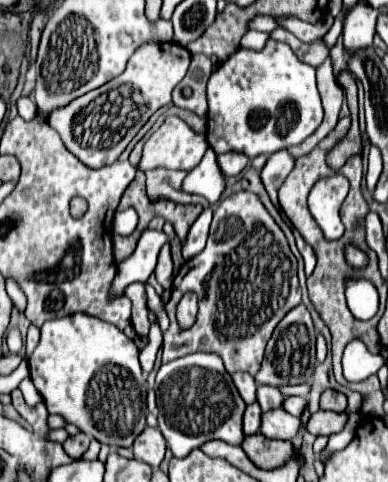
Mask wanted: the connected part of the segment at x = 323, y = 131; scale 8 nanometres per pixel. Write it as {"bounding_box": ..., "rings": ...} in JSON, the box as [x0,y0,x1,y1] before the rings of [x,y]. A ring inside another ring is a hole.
{"bounding_box":[288,58,344,158],"rings":[[[330,58],[322,66],[316,68],[316,74],[318,74],[318,90],[320,90],[320,98],[322,98],[322,106],[324,106],[324,120],[318,126],[318,130],[312,136],[308,136],[302,144],[288,148],[288,152],[294,154],[294,158],[308,154],[322,138],[328,136],[328,132],[338,122],[338,112],[340,112],[340,106],[342,106],[342,100],[344,100],[344,92],[342,92],[340,84],[336,82]]]}

